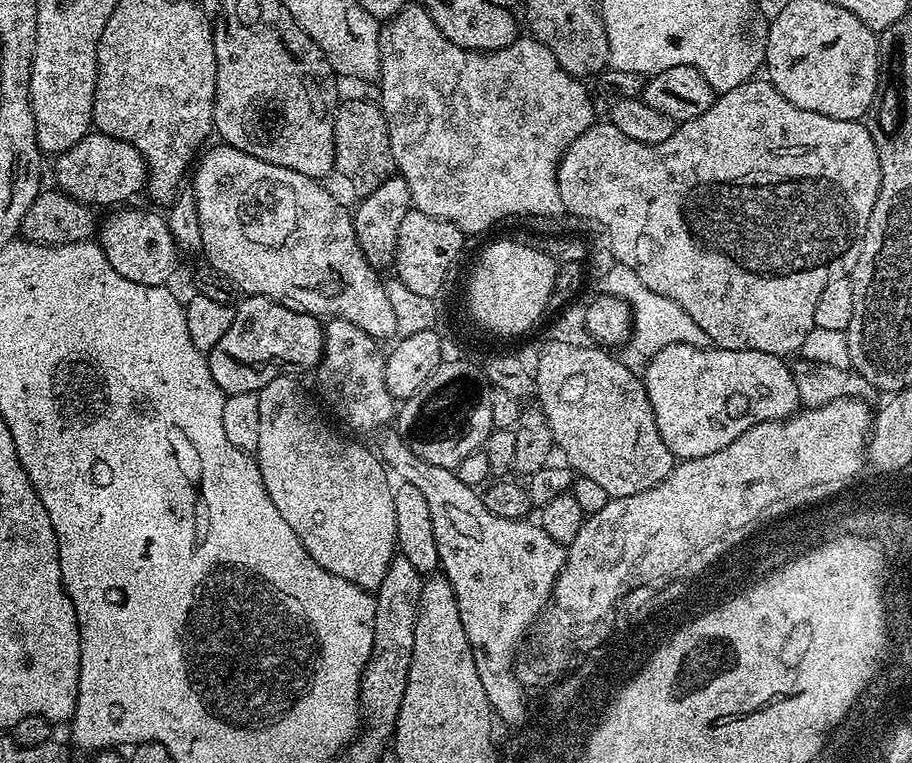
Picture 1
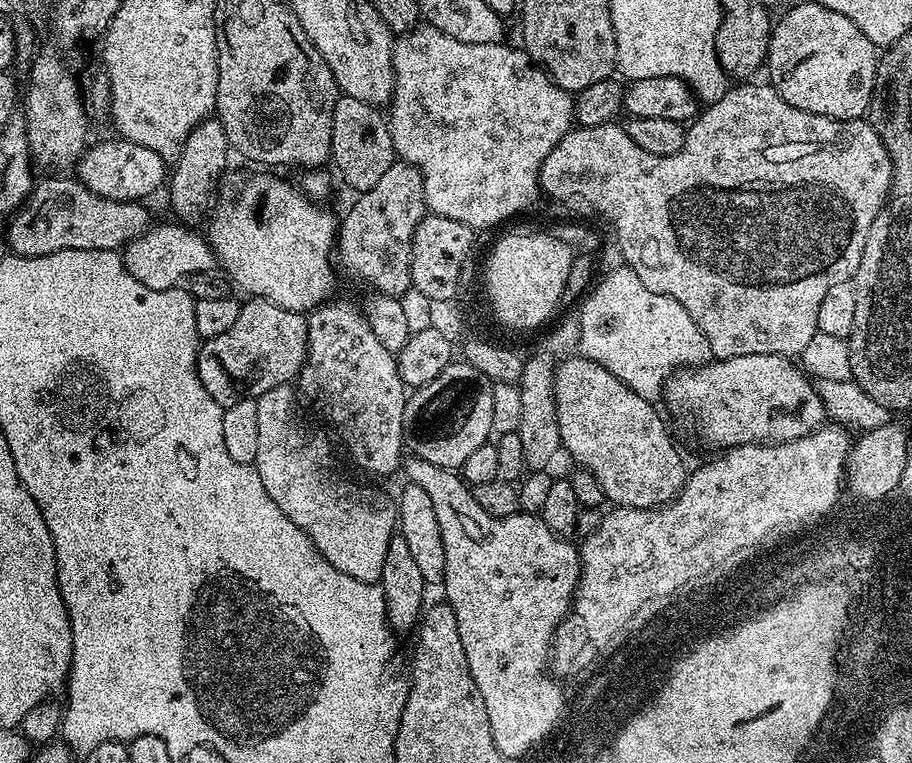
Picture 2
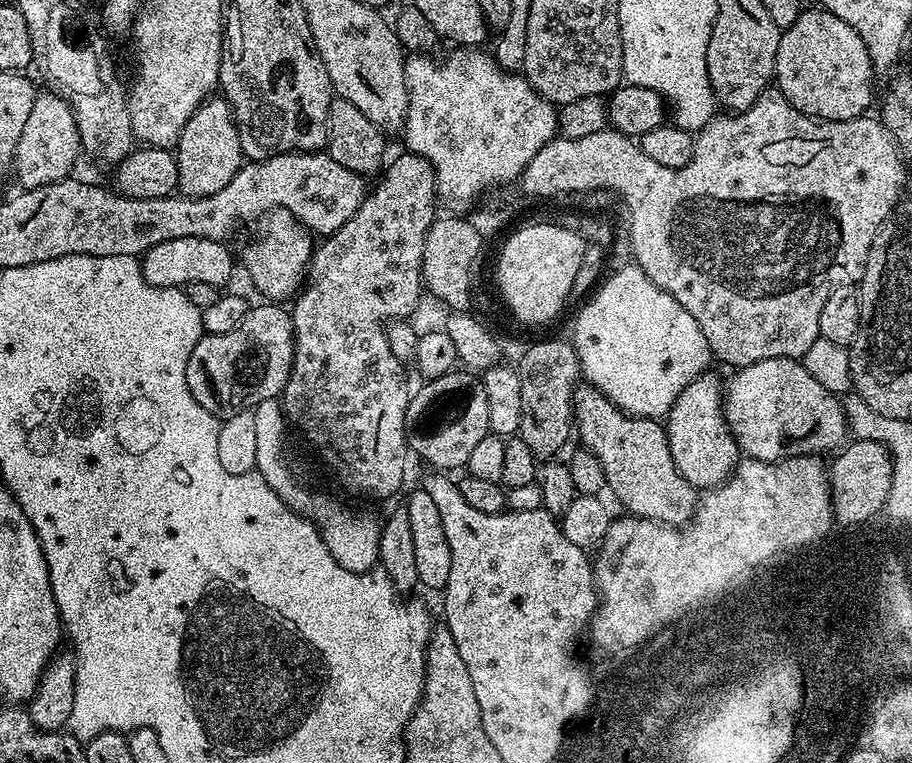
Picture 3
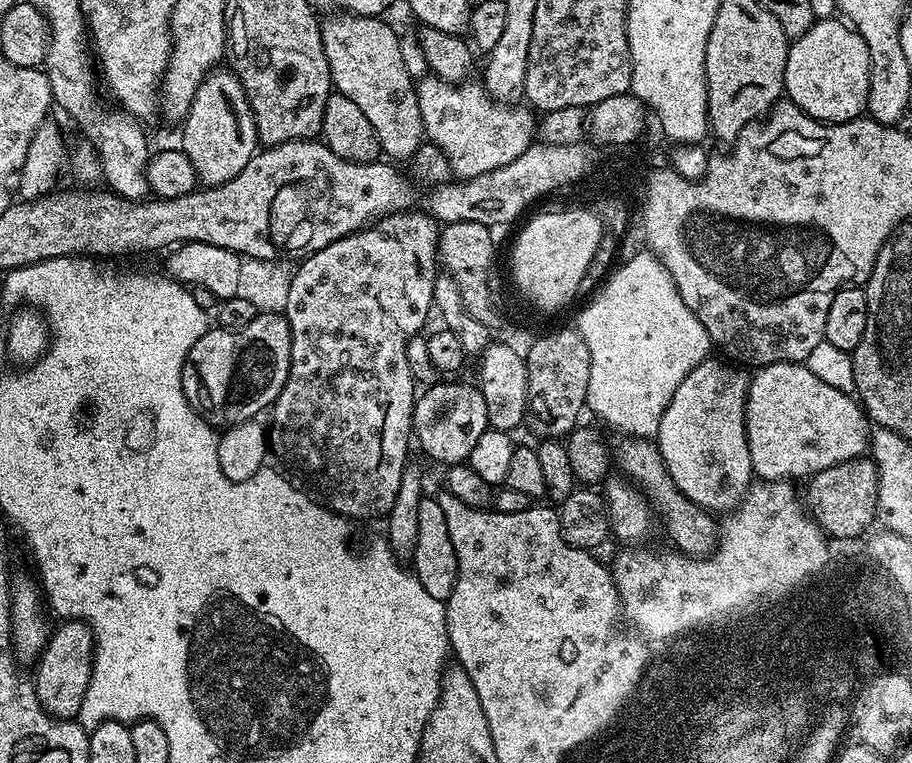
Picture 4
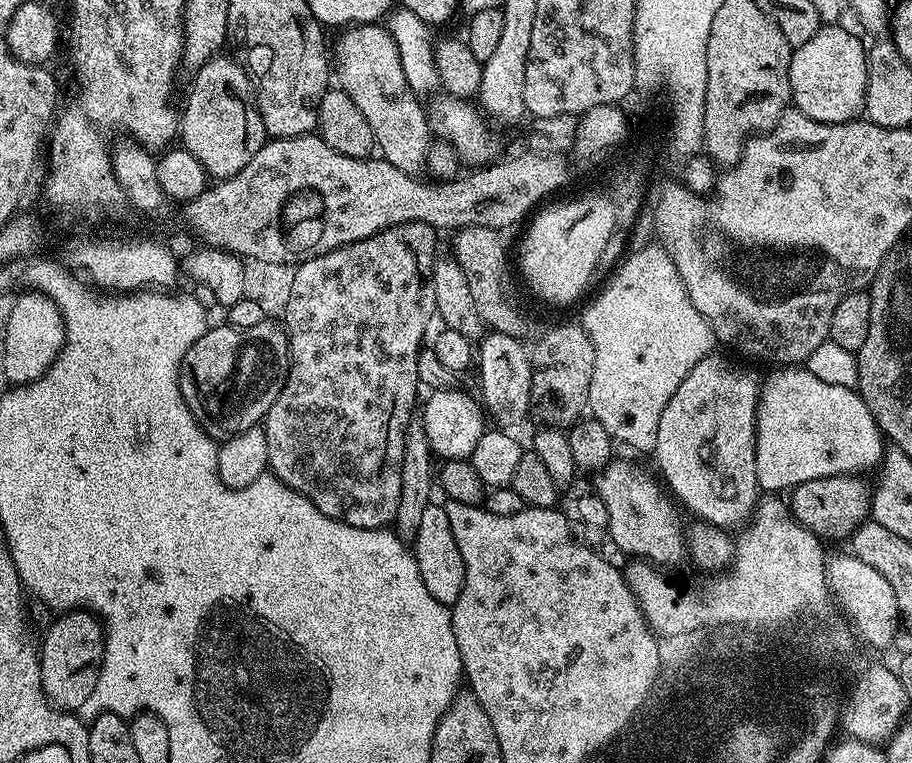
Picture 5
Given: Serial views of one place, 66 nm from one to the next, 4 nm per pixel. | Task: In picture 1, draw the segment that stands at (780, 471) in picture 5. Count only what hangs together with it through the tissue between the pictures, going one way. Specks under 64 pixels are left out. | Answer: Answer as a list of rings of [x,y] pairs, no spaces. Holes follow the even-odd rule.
[[[695,343],[666,346],[648,361],[642,379],[658,422],[658,434],[662,434],[662,442],[666,442],[677,461],[706,458],[706,454],[714,454],[714,450],[730,446],[730,442],[746,430],[762,422],[786,420],[801,407],[789,361],[782,356],[762,354],[762,350],[722,350]]]

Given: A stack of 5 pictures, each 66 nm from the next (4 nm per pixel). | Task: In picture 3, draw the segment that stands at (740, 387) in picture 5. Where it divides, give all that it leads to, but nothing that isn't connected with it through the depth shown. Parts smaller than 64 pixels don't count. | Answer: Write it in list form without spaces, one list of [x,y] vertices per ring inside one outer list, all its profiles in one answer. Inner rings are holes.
[[[705,370],[690,381],[672,403],[666,417],[666,431],[674,466],[691,488],[707,490],[724,483],[742,459],[740,447],[724,417],[724,389],[712,370]]]

